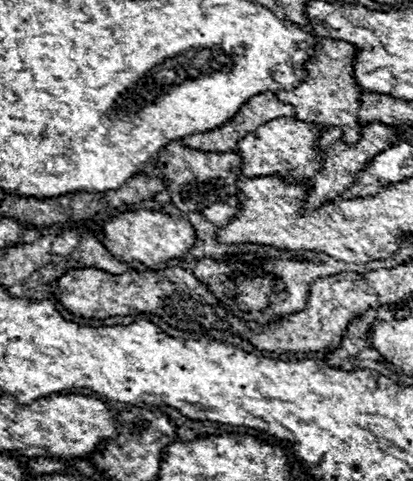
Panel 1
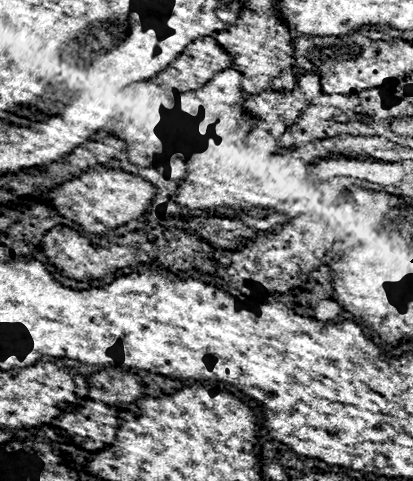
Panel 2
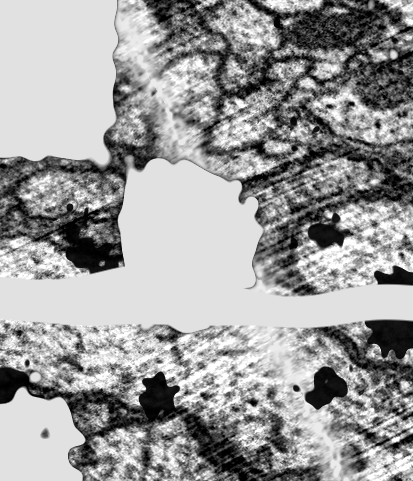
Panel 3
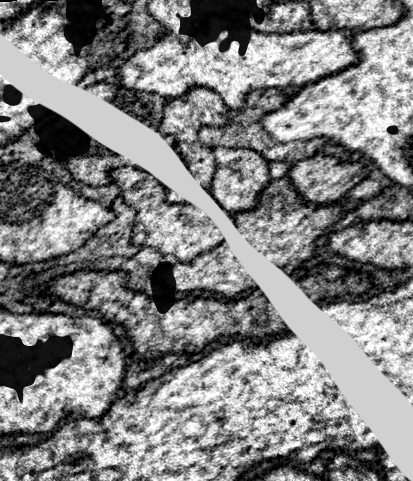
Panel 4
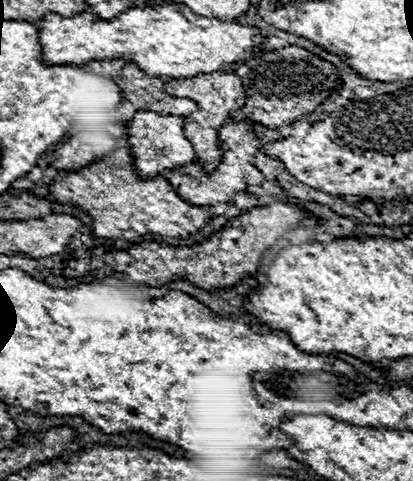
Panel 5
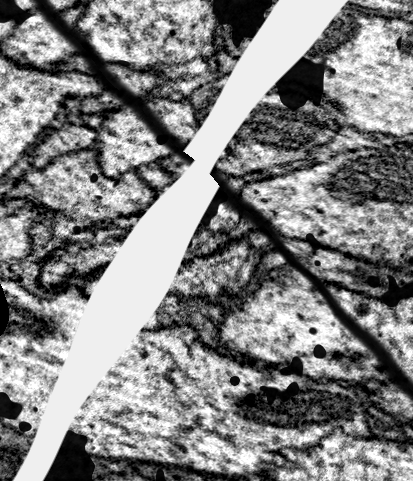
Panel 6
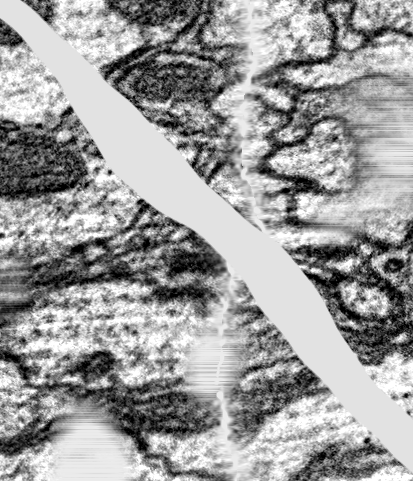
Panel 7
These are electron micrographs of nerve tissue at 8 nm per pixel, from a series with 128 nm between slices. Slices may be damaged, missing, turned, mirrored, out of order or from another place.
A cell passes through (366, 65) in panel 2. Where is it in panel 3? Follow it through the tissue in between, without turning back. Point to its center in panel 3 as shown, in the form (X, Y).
(330, 37)

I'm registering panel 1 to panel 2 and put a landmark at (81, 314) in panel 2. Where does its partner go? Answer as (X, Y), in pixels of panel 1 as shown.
(95, 354)

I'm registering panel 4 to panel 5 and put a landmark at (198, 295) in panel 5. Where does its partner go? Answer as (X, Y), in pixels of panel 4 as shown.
(212, 354)

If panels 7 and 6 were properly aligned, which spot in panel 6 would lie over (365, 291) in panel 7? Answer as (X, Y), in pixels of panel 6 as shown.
(52, 271)

